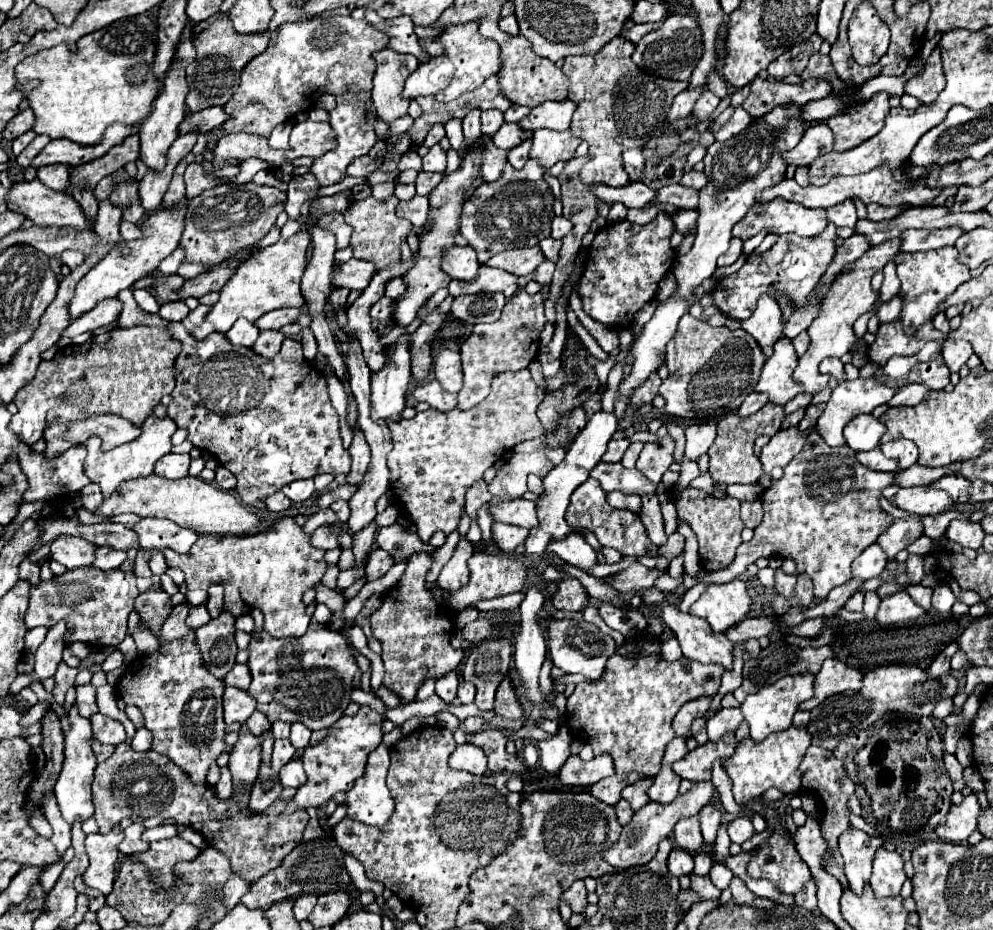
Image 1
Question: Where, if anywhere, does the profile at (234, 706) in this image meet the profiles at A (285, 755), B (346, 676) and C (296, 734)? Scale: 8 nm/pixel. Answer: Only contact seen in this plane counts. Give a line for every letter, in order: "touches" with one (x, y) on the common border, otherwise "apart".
A: apart
B: touches (253, 698)
C: apart

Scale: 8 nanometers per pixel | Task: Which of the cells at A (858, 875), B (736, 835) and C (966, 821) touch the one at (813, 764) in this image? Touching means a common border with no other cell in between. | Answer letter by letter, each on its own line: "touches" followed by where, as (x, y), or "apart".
A: touches (838, 848)
B: apart
C: apart

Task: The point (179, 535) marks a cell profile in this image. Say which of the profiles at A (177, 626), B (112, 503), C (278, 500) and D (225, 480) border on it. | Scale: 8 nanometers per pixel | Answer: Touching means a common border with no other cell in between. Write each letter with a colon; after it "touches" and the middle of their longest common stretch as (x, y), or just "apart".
A: apart
B: touches (173, 522)
C: apart
D: apart

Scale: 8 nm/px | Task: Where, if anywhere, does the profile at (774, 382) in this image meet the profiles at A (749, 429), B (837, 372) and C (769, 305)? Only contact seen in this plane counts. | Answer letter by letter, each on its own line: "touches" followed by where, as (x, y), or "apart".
A: touches (776, 404)
B: apart
C: touches (773, 346)

